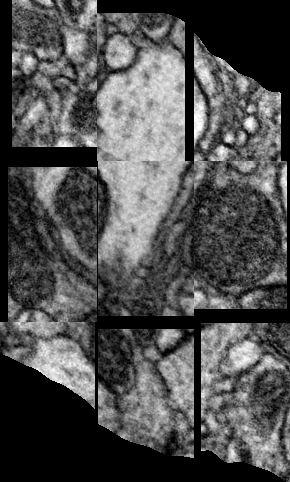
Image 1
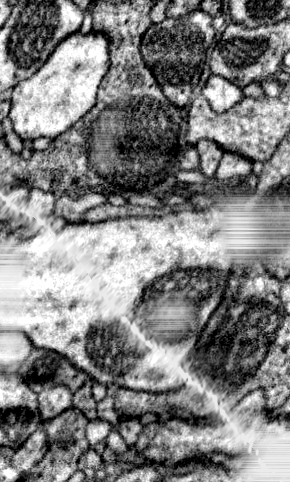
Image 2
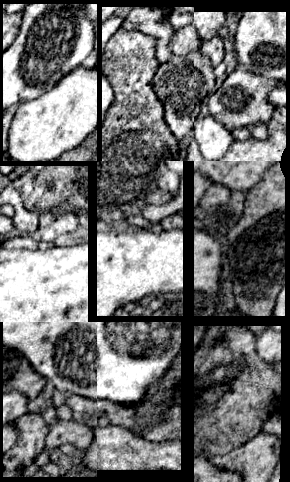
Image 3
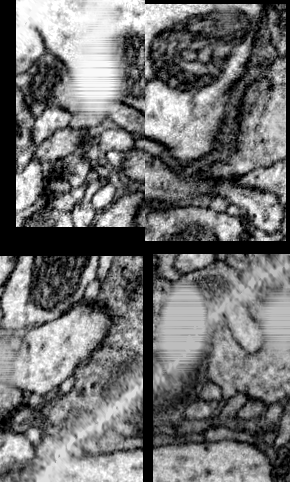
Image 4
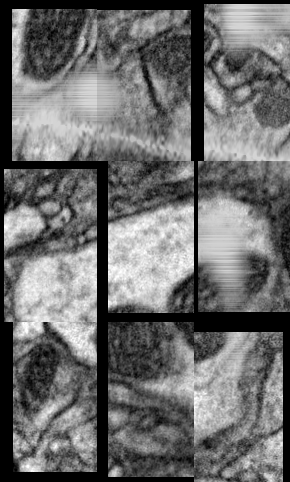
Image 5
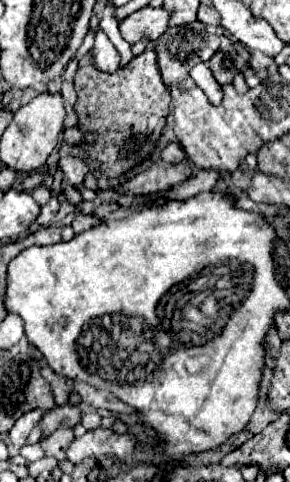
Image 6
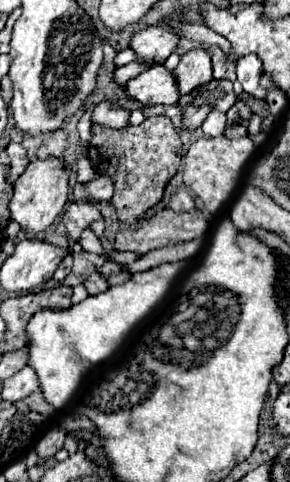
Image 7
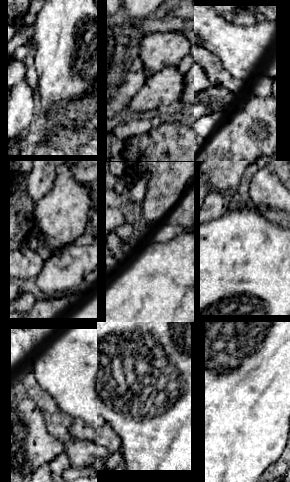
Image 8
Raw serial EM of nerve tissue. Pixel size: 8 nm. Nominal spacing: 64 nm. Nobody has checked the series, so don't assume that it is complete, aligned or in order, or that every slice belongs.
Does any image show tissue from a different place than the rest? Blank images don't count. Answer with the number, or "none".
none

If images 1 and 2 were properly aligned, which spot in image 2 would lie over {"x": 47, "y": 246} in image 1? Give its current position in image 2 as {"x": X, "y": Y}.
{"x": 220, "y": 320}

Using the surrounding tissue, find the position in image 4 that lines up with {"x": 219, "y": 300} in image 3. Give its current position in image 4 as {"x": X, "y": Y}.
{"x": 251, "y": 21}

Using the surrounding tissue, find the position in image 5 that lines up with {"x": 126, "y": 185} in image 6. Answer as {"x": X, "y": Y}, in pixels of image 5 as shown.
{"x": 145, "y": 177}

